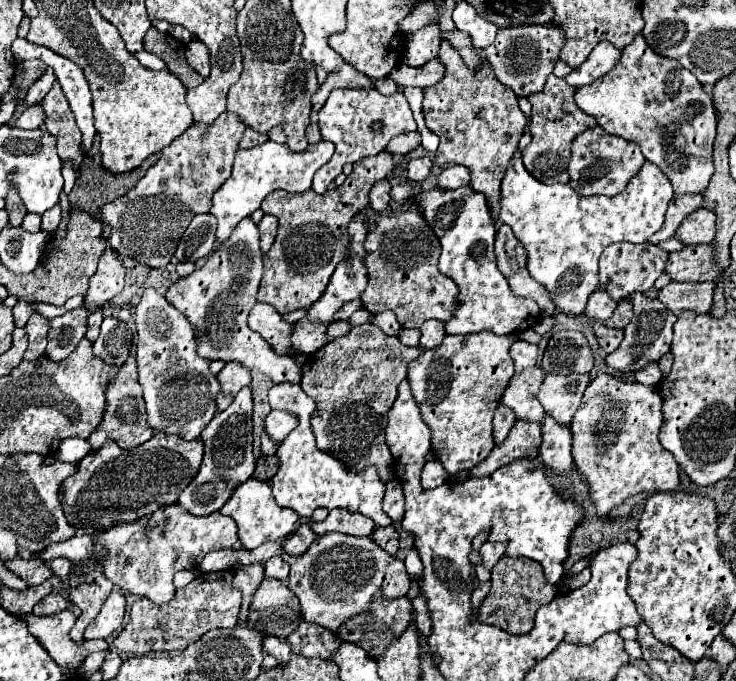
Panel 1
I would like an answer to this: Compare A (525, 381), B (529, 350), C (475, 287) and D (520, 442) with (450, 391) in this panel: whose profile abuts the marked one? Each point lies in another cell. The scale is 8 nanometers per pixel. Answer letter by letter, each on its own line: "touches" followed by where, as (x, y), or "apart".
A: touches (505, 388)
B: touches (510, 355)
C: touches (481, 331)
D: touches (484, 458)

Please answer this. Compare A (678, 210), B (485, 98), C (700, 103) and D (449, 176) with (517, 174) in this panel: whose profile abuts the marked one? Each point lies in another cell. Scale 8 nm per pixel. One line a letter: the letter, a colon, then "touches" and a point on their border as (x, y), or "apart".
A: touches (664, 218)
B: touches (501, 183)
C: touches (664, 173)
D: apart

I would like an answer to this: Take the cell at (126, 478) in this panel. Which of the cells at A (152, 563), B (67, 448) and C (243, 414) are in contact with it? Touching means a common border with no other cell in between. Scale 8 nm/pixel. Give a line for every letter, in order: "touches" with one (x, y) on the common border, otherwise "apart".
A: touches (135, 521)
B: touches (84, 456)
C: touches (198, 470)

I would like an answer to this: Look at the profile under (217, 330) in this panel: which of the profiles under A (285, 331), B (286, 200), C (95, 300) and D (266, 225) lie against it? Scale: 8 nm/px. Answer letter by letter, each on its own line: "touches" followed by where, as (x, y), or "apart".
A: touches (261, 336)
B: touches (261, 277)
C: apart
D: touches (259, 239)

